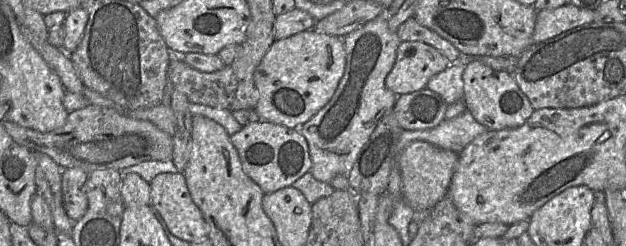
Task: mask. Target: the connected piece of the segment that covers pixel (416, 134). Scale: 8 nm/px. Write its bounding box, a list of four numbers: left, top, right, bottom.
[398,108,489,155]

